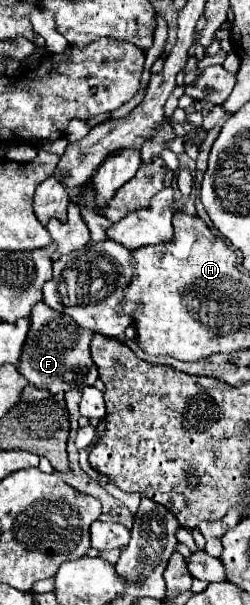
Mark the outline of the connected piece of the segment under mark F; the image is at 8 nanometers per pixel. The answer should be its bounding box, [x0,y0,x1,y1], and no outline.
[19,300,99,394]

